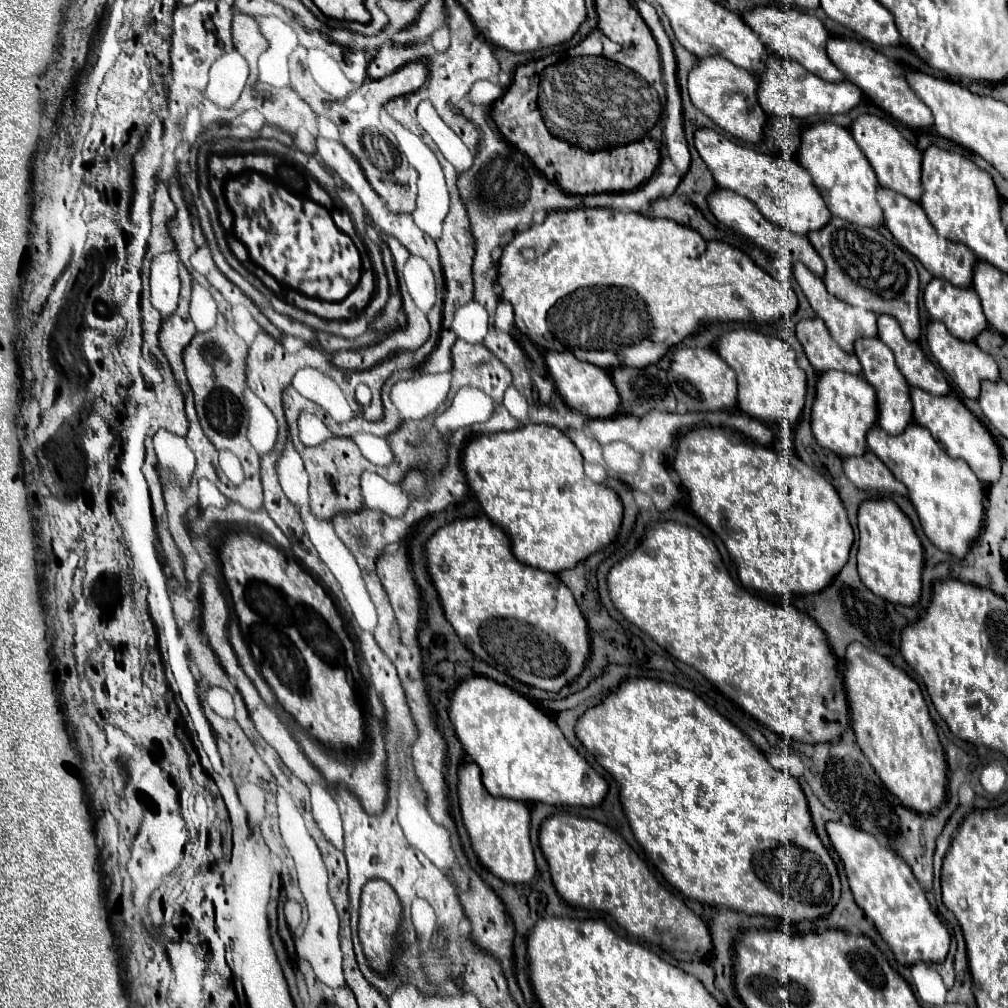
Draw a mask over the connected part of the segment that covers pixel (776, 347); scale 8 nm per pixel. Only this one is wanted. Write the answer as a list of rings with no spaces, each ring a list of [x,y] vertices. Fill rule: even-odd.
[[[732,329],[716,341],[716,351],[740,379],[738,405],[746,415],[760,421],[784,421],[786,425],[800,419],[806,401],[806,375],[796,365],[794,350],[780,337],[752,329]]]

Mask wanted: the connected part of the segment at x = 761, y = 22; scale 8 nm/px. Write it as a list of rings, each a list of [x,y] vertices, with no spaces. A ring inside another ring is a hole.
[[[770,5],[770,7],[754,7],[752,11],[744,11],[740,17],[750,29],[754,29],[758,33],[758,37],[764,41],[764,45],[768,45],[770,51],[778,51],[780,55],[798,61],[804,69],[808,69],[810,73],[814,73],[826,81],[842,81],[844,79],[844,75],[826,57],[824,47],[826,47],[828,31],[814,15],[808,15],[806,11],[792,9],[792,7],[780,9],[780,7]]]

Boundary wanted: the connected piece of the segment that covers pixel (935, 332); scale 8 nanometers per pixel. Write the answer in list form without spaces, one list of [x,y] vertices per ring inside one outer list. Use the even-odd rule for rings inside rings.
[[[932,321],[926,329],[926,339],[928,339],[928,347],[934,355],[934,359],[938,361],[940,369],[960,387],[960,391],[970,397],[970,399],[978,399],[980,395],[980,381],[990,379],[990,381],[998,381],[998,367],[994,365],[994,359],[986,353],[982,353],[982,349],[978,349],[976,343],[966,343],[960,341],[956,337],[952,337],[944,323],[940,321]]]

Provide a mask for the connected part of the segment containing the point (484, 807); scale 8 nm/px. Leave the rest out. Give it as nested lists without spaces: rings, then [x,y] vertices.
[[[464,763],[458,769],[458,799],[464,827],[480,863],[504,883],[530,883],[536,873],[536,865],[528,831],[528,805],[514,799],[492,797],[480,781],[480,769],[476,763]]]

